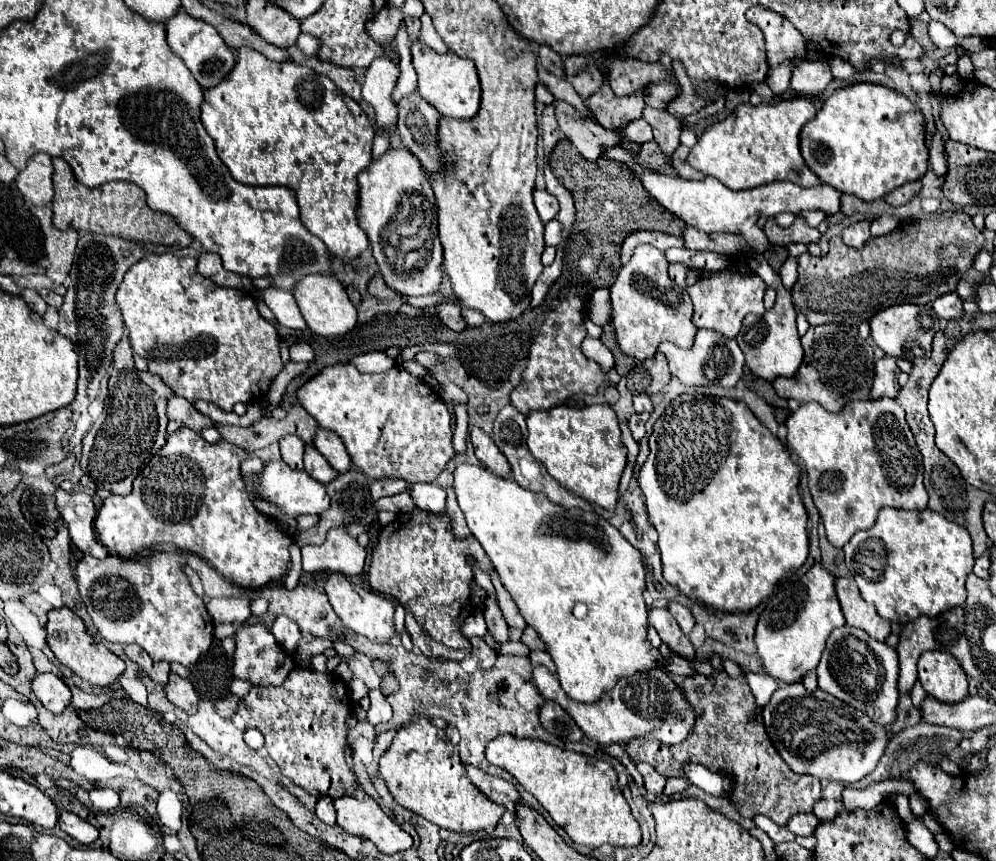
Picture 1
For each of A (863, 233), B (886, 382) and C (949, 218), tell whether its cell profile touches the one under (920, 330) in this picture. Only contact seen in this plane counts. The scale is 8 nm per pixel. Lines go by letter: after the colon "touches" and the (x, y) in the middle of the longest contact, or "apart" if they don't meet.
A: apart
B: touches (891, 356)
C: touches (899, 304)

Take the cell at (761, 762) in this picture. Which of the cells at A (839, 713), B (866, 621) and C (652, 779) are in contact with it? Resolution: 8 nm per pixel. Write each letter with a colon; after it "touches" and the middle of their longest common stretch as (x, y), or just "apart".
A: touches (779, 753)
B: apart
C: touches (653, 768)

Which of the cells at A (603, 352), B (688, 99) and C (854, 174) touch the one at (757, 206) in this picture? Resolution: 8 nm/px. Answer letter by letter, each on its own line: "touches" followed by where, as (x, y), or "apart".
A: apart
B: apart
C: touches (832, 186)

